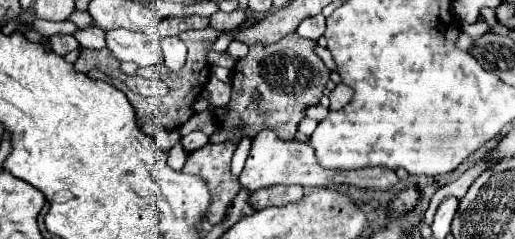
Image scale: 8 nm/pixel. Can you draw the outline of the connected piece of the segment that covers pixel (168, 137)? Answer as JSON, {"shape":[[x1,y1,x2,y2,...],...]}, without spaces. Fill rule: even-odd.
{"shape":[[159,130,159,132,153,136,153,140,155,140,157,146,159,146,159,150,165,152,165,154,179,142,179,138,181,138,181,134,179,134,177,130]]}

